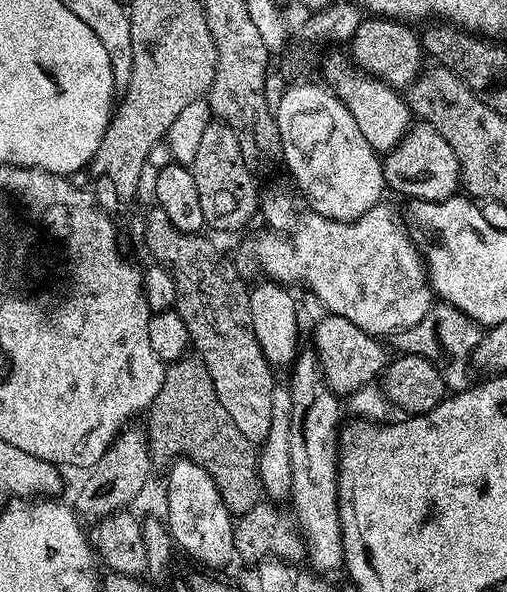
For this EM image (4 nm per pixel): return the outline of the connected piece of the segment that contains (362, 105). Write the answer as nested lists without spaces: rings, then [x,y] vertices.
[[[343,51],[331,52],[323,60],[324,83],[346,106],[365,140],[380,154],[386,154],[399,144],[413,120],[413,114],[404,97],[382,80],[378,80],[355,67],[350,57]]]

